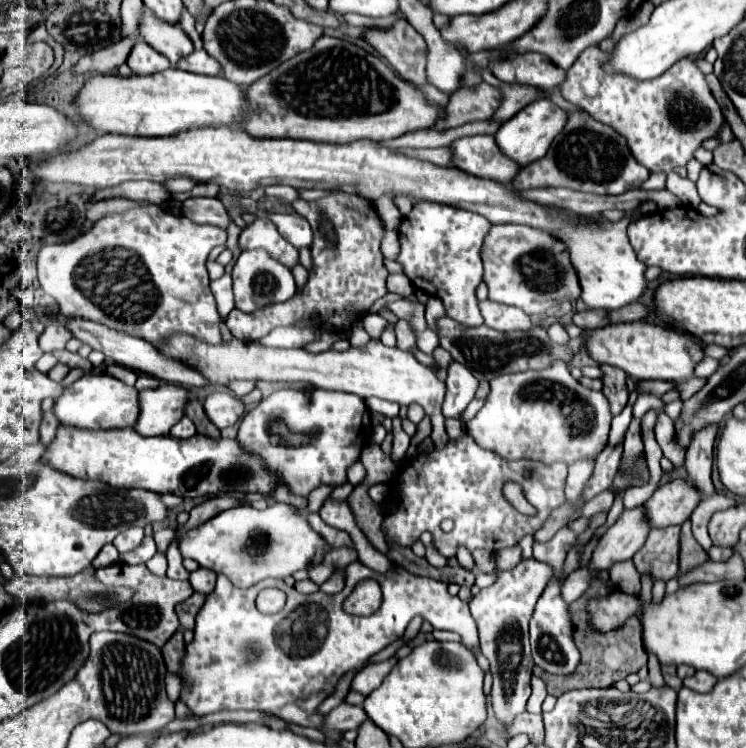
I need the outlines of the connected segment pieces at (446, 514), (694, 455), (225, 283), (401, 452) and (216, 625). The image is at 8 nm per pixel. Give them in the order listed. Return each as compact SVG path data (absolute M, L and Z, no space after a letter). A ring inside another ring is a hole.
M464 432L460 438L450 440L444 448L434 448L430 452L422 452L414 458L410 458L398 472L392 498L394 498L394 512L384 514L382 520L382 532L388 542L404 548L412 548L414 542L420 540L422 532L430 532L434 538L434 548L444 556L452 558L456 556L458 546L466 546L468 552L474 550L488 550L498 554L504 548L516 546L524 536L534 534L544 526L544 522L550 518L552 510L564 504L564 482L566 482L566 464L540 464L534 460L504 460L502 456L496 456L494 452L480 448L476 440L468 432ZM524 470L532 470L530 478L524 478ZM506 482L518 482L522 486L522 492L526 500L536 508L536 516L524 516L520 514L502 494L502 488ZM444 518L454 520L454 530L452 532L442 532L440 522Z
M716 424L700 430L692 438L692 444L688 446L688 450L686 450L688 454L686 454L686 460L684 460L684 468L688 472L688 482L698 492L702 492L704 498L716 494L716 490L712 486L712 480L710 480L716 432L718 432L718 426Z
M224 274L218 280L210 282L210 288L214 292L214 298L218 302L218 312L222 314L222 318L234 308L234 296L232 296L232 276Z
M399 416L392 419L392 431L393 443L390 458L398 464L400 460L404 460L404 458L406 458L406 450L408 450L408 444L410 444L410 438L404 434L402 419Z
M358 562L348 564L346 586L342 592L332 594L332 596L324 594L324 592L300 594L294 588L286 586L282 580L274 580L274 578L262 580L248 590L240 590L240 588L232 586L226 576L218 576L214 592L210 592L206 596L206 602L196 616L194 640L192 640L192 644L186 646L186 656L182 660L182 672L180 672L180 676L184 680L180 700L186 702L190 712L194 712L196 716L204 716L204 714L218 712L218 710L268 710L268 712L280 716L282 720L288 720L288 722L294 722L300 726L318 728L318 724L322 722L324 716L316 714L316 708L324 698L328 698L334 692L338 678L344 672L362 666L372 654L380 652L388 644L396 642L404 634L404 630L412 618L422 616L438 630L452 630L452 632L460 634L460 638L462 638L460 642L466 648L480 646L478 628L476 628L476 622L468 610L468 604L462 602L458 596L450 596L446 588L448 588L448 584L444 584L444 582L412 576L404 568L382 576L378 572L370 572L370 568L364 568ZM368 578L374 578L382 586L380 608L372 616L362 616L362 618L346 614L342 608L344 600L352 594L352 590L356 588L356 584L360 580L368 580ZM270 586L284 590L288 598L286 598L284 610L280 610L278 614L272 614L272 616L264 616L256 610L254 600L262 588L270 588Z

